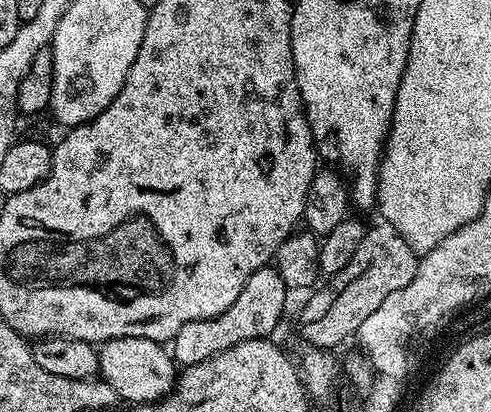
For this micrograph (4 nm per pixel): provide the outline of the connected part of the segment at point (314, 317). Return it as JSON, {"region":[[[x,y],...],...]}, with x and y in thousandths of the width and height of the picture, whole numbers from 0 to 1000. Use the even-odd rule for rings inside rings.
{"region":[[[770,534],[766,544],[745,553],[739,590],[731,590],[723,619],[715,619],[715,638],[668,675],[662,694],[656,689],[627,714],[629,733],[613,750],[613,818],[623,840],[684,850],[684,837],[699,835],[709,818],[713,825],[725,811],[739,774],[764,765],[772,735],[780,735],[796,706],[813,706],[813,697],[829,697],[829,687],[845,677],[851,614],[829,600],[829,580],[821,580],[796,541]]]}

